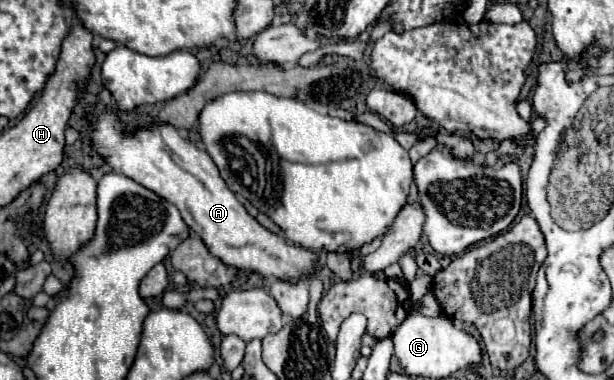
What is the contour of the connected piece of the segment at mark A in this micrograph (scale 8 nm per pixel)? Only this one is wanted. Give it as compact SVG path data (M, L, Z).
M105 112L99 118L89 116L89 120L93 122L91 138L97 152L117 172L175 204L185 224L201 236L207 250L223 264L287 282L297 282L301 276L319 272L319 256L303 246L289 244L283 236L263 228L229 190L211 156L199 150L173 126L145 124L135 132L127 132L123 124L117 128L119 118L113 112Z

